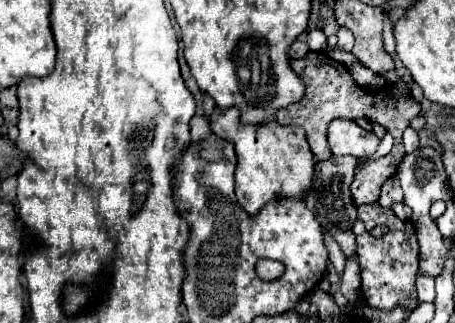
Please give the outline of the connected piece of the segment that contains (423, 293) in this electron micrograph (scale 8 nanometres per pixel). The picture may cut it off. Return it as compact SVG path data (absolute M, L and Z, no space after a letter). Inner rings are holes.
M418 276L416 288L418 288L418 302L434 300L434 278L432 276Z

